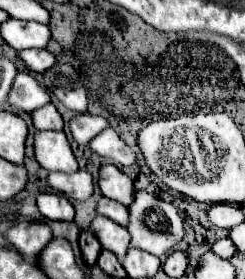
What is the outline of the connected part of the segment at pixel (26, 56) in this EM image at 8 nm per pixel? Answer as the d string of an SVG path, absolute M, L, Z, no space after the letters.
M35 48L19 50L17 56L19 56L19 60L25 64L25 68L29 72L45 72L55 64L55 56L45 48L43 50L35 50Z

